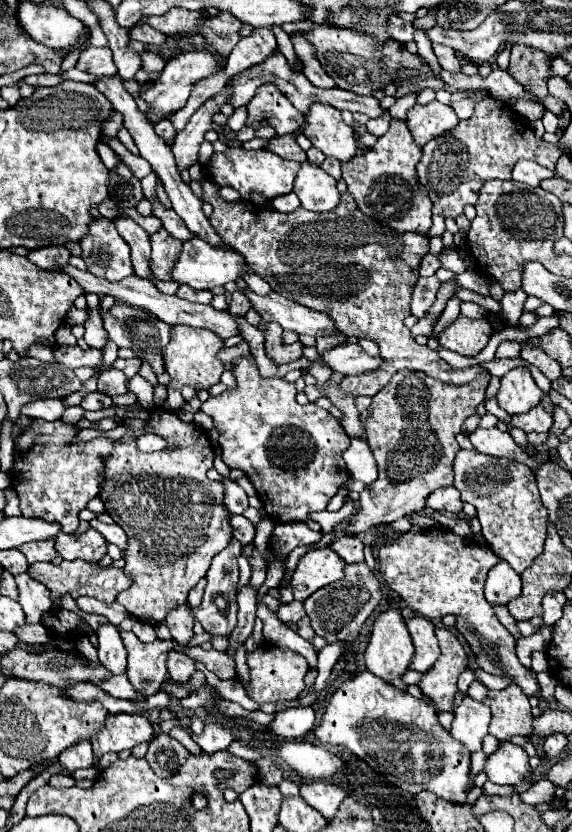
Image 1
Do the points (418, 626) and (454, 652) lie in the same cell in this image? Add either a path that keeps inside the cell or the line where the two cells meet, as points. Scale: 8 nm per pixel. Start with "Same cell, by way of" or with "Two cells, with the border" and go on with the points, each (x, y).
Two cells, with the border (422, 673), (425, 673), (427, 672), (427, 670), (429, 670), (429, 668), (432, 668), (440, 656), (438, 640), (434, 633), (436, 624)

